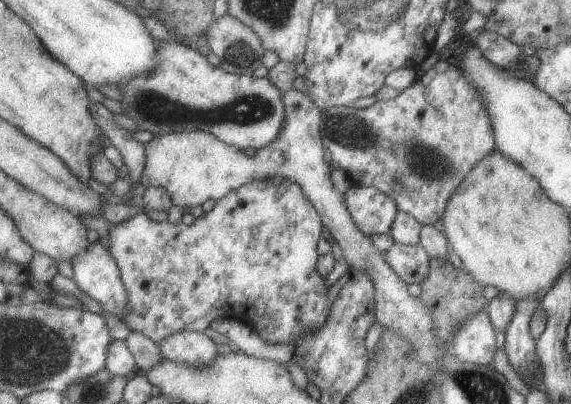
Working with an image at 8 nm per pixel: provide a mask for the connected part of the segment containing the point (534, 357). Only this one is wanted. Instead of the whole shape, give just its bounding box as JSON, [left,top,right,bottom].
[502,297,543,388]

